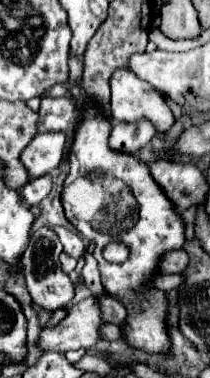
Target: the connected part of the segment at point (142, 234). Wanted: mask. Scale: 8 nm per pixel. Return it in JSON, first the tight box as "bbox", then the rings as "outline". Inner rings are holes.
{"bbox":[62,104,186,354],"outline":[[[86,104],[82,108],[82,120],[74,136],[74,146],[70,148],[70,172],[64,180],[62,206],[72,226],[96,244],[94,258],[98,260],[106,294],[112,294],[112,298],[128,310],[120,326],[126,342],[148,354],[168,354],[168,296],[164,290],[154,288],[152,280],[160,276],[158,266],[162,256],[170,250],[182,250],[186,226],[174,202],[162,192],[160,184],[154,182],[148,166],[136,156],[126,158],[126,154],[114,154],[114,150],[106,146],[110,126],[112,122],[104,118],[96,106]],[[110,242],[122,242],[130,248],[130,256],[124,264],[104,260],[102,250]]]}

